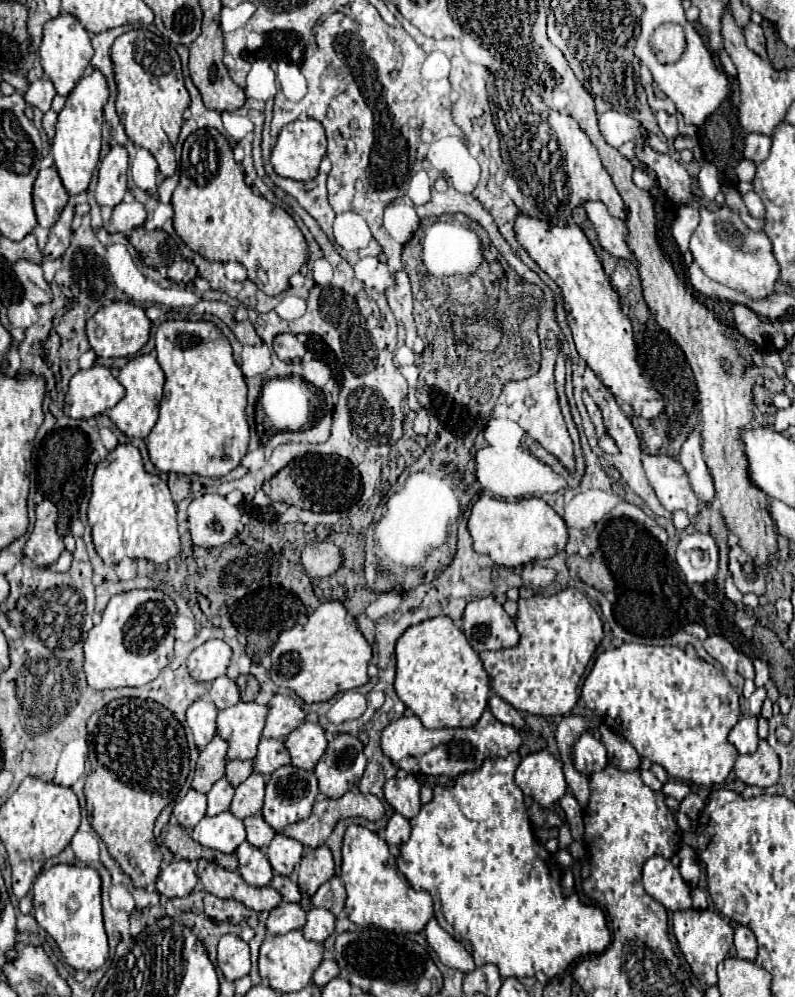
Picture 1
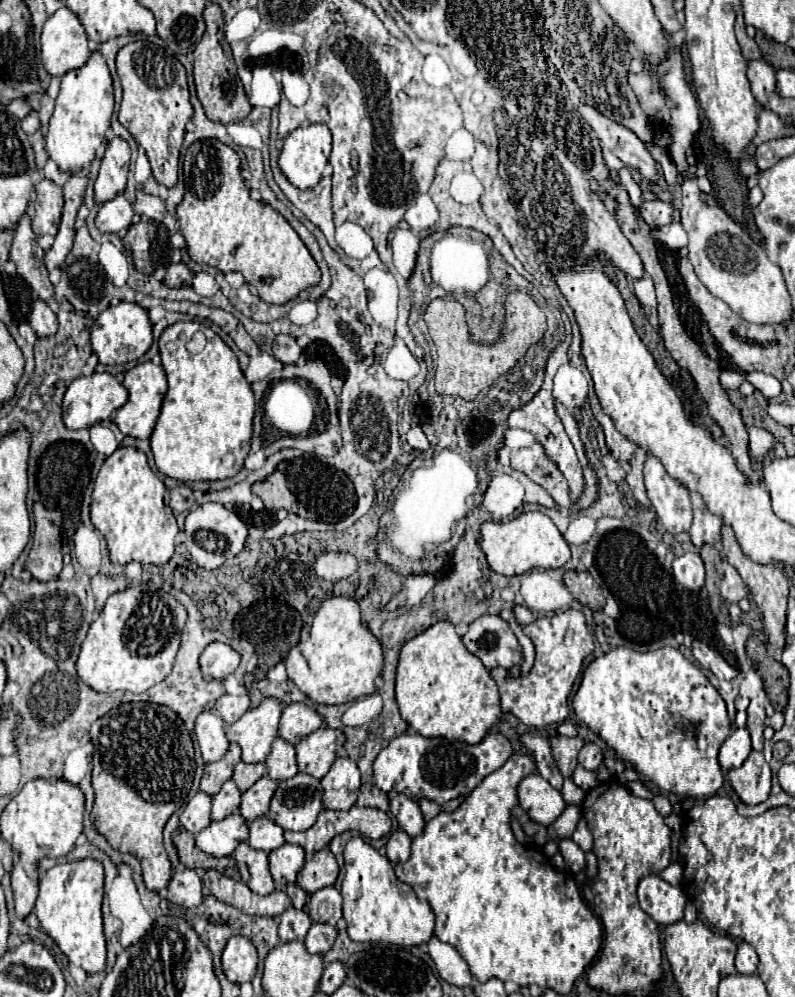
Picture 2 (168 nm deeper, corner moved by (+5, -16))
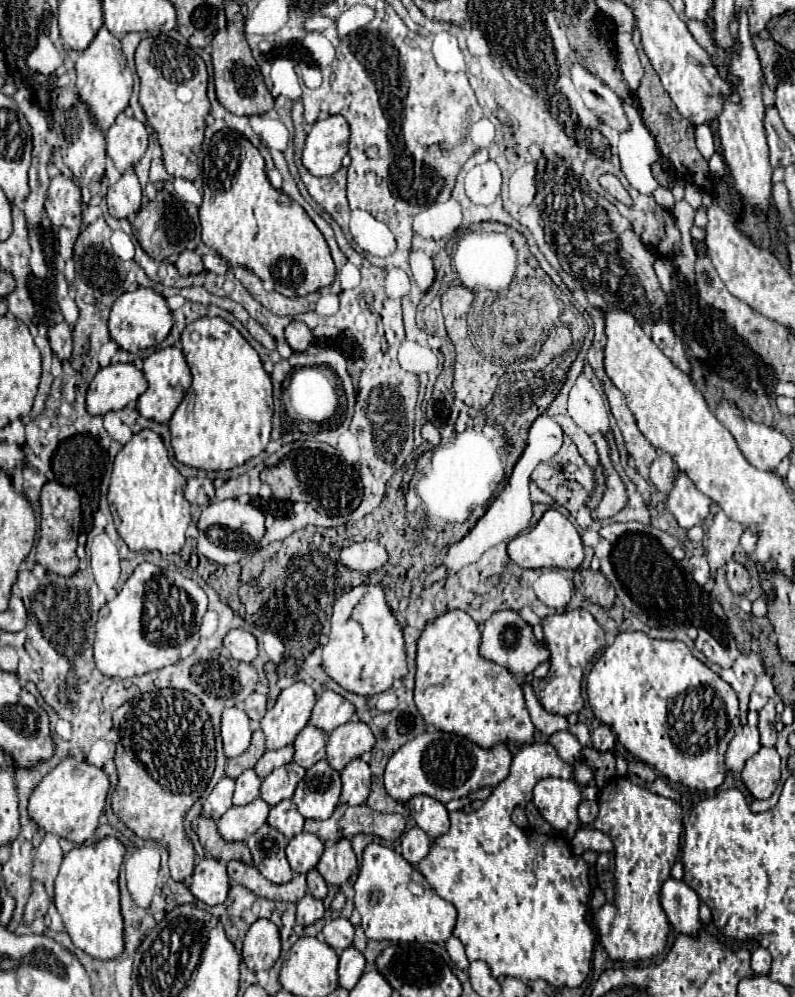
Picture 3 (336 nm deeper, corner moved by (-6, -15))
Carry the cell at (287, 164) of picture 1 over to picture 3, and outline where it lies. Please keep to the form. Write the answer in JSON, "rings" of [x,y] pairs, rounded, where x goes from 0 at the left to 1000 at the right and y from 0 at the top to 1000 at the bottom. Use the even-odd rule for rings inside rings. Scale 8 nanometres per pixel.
{"rings":[[[429,115],[396,121],[381,147],[381,165],[396,178],[416,178],[436,155],[439,125]]]}

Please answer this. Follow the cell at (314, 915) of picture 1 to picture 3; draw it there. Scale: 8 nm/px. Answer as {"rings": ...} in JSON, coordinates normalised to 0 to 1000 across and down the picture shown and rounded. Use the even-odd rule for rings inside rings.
{"rings":[[[421,920],[416,924],[409,926],[406,930],[406,942],[411,948],[416,948],[419,952],[436,952],[442,950],[444,944],[444,928],[439,926],[439,922],[431,920]]]}

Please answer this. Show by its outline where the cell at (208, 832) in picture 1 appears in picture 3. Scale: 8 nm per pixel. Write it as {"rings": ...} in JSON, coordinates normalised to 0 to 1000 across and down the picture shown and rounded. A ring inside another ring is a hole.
{"rings":[[[321,801],[313,807],[306,809],[291,809],[275,823],[273,823],[273,831],[275,838],[286,844],[286,846],[298,846],[298,844],[308,844],[313,842],[333,823],[336,823],[336,815],[338,809],[336,805],[331,805],[331,801]]]}

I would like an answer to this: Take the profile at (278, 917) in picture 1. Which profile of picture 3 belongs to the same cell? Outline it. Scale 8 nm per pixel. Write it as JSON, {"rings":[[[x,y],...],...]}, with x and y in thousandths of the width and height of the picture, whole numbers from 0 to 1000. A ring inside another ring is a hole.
{"rings":[[[389,896],[374,906],[374,926],[381,928],[381,930],[389,930],[389,928],[394,928],[396,924],[406,922],[406,916],[409,916],[406,904],[396,902],[396,900],[389,898]]]}

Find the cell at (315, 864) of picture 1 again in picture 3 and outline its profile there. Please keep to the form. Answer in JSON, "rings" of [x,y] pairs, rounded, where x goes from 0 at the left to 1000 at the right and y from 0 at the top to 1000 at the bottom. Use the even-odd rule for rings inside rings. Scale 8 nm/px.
{"rings":[[[439,842],[409,848],[406,860],[399,866],[399,874],[416,890],[426,890],[429,886],[434,886],[447,872],[449,872],[449,862]]]}

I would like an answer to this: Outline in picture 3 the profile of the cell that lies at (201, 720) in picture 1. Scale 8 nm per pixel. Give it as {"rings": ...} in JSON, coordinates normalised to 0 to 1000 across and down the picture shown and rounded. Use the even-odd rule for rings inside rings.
{"rings":[[[286,709],[278,717],[278,739],[283,759],[303,757],[316,743],[316,727],[306,711]]]}

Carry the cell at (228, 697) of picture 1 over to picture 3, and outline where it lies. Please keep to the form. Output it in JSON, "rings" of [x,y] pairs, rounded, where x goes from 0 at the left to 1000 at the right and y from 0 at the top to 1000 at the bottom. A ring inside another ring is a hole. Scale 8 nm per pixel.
{"rings":[[[316,695],[308,703],[306,703],[306,713],[311,715],[311,719],[316,721],[316,725],[326,725],[326,721],[333,717],[336,713],[336,699],[328,695]]]}

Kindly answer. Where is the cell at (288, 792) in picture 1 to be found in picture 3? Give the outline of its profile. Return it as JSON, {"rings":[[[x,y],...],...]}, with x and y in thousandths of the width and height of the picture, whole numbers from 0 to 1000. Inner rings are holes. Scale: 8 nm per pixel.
{"rings":[[[401,763],[396,769],[386,771],[384,779],[376,783],[369,795],[369,805],[384,821],[414,821],[426,807],[426,797],[426,775],[416,771],[411,763]]]}

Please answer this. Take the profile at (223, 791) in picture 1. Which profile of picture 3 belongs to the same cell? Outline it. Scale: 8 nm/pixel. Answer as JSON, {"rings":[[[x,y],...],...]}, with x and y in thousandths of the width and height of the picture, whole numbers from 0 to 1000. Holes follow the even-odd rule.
{"rings":[[[318,771],[306,773],[296,783],[293,807],[303,809],[303,807],[311,807],[311,805],[321,803],[326,799],[326,789],[328,789],[328,781],[321,777],[321,773]]]}

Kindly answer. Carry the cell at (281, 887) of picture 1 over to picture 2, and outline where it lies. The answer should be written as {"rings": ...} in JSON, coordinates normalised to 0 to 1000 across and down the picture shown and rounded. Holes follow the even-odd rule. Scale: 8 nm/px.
{"rings":[[[370,885],[370,887],[362,887],[360,895],[362,895],[365,903],[367,903],[367,909],[375,911],[375,913],[380,913],[382,907],[385,907],[385,903],[387,903],[387,897],[385,897],[385,895],[372,887],[372,885]]]}

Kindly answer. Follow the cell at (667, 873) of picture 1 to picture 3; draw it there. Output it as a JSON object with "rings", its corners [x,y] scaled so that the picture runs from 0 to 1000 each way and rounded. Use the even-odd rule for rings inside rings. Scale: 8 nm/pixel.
{"rings":[[[839,882],[831,890],[831,910],[849,934],[862,938],[879,934],[879,900],[864,886]]]}

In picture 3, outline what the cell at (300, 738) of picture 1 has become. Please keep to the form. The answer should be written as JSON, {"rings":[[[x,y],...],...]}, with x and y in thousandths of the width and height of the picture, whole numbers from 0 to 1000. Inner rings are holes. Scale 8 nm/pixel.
{"rings":[[[439,723],[411,737],[411,765],[421,773],[431,773],[442,761],[464,755],[469,747],[472,739],[467,731],[454,723]]]}

